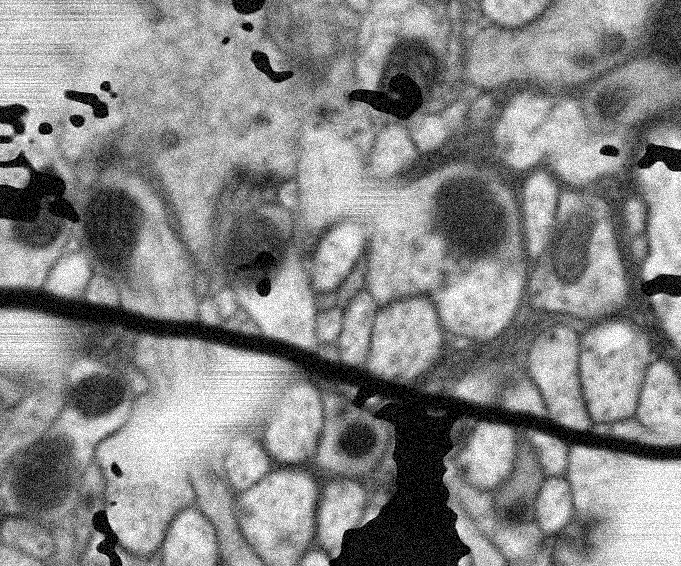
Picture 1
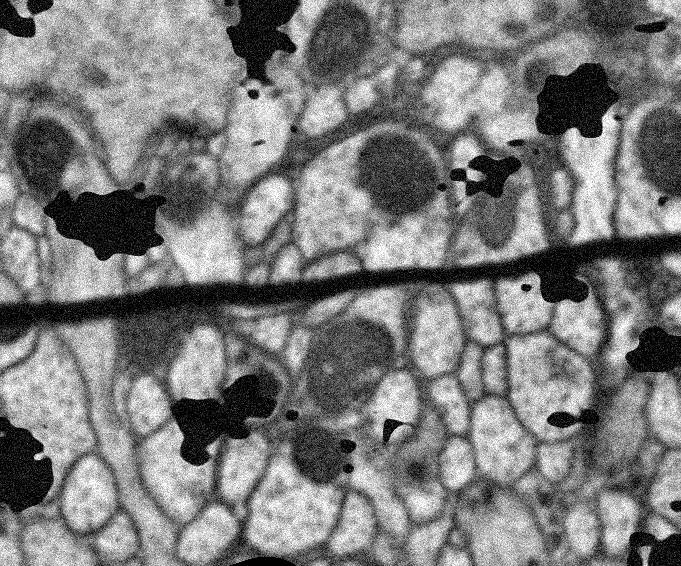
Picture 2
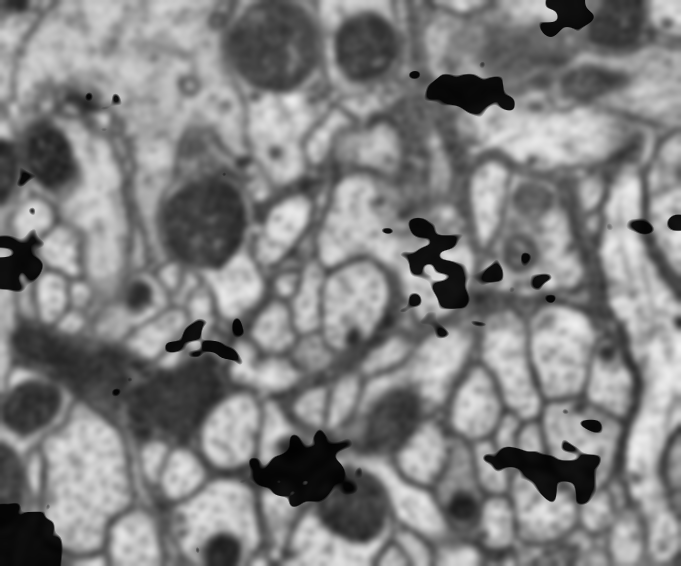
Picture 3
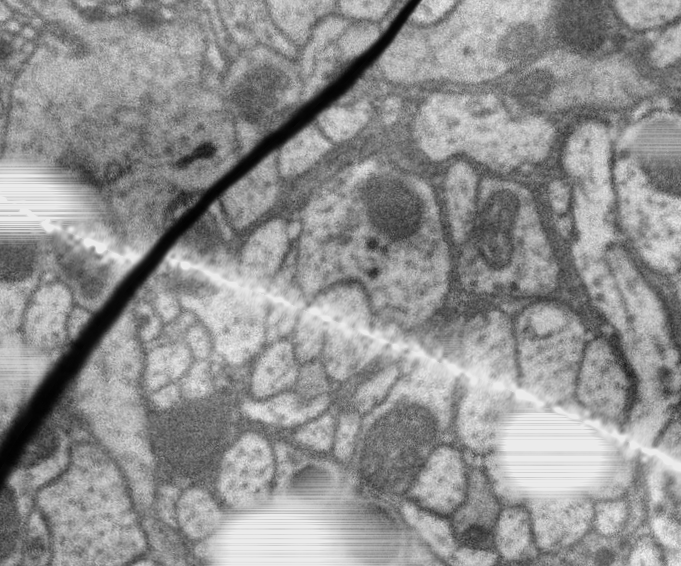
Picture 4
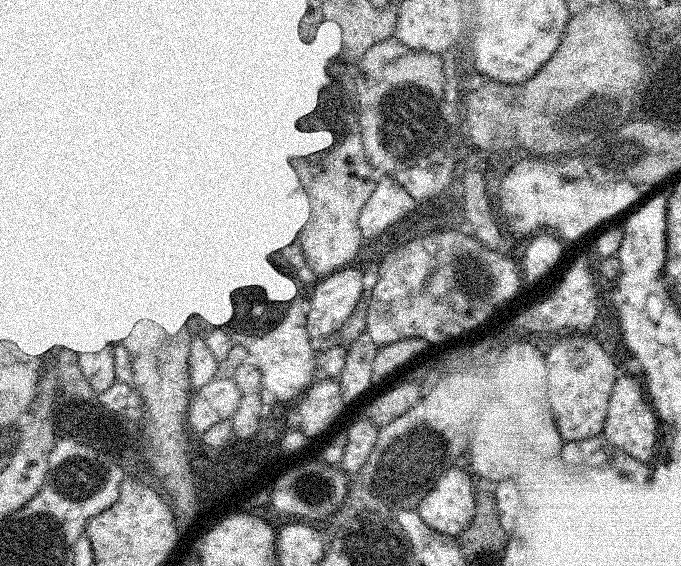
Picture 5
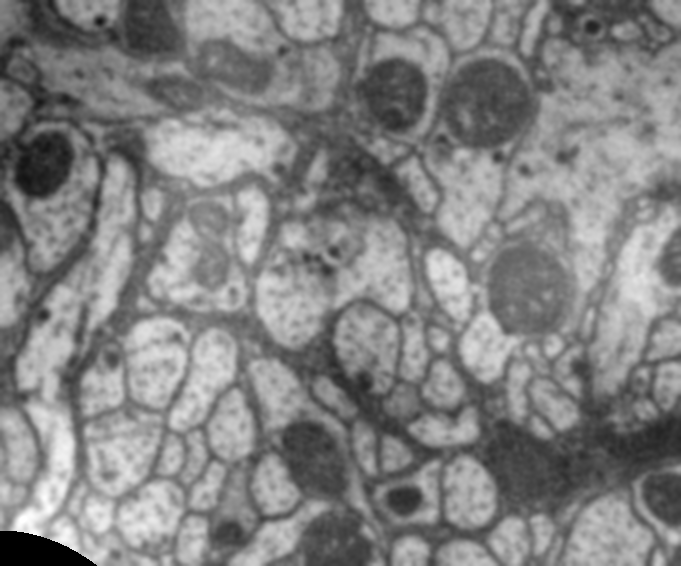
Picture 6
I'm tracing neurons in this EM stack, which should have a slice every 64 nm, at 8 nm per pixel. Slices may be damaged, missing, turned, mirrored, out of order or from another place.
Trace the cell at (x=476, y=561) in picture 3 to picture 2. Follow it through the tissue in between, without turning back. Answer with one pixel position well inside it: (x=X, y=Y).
(x=423, y=549)

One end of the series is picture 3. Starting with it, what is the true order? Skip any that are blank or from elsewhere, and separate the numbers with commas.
3, 6, 5, 4, 1, 2

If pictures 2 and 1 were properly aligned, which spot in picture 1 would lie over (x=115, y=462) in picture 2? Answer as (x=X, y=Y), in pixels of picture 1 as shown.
(x=214, y=516)

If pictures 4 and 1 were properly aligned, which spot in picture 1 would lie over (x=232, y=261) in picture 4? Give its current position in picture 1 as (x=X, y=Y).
(x=305, y=258)

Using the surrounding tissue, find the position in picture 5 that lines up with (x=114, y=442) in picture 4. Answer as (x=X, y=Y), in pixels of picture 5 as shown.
(x=164, y=481)

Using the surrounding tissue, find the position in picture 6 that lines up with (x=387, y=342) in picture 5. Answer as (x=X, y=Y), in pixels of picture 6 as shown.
(x=388, y=315)

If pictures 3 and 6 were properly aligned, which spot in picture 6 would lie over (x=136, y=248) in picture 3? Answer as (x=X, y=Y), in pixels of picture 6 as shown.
(x=591, y=324)

